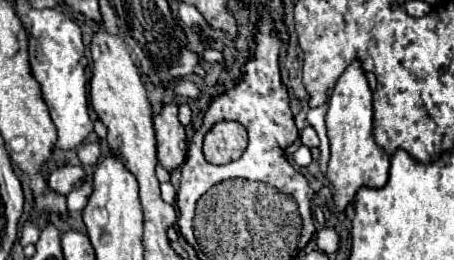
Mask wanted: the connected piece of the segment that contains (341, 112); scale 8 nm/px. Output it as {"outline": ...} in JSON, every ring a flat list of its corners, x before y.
{"outline":[[354,59,346,71,340,75,332,97,328,101,328,113,326,113,326,127,328,127,328,139,330,139,330,163,326,177,332,183,332,193,336,201,336,209,344,211,346,205,354,199,356,191,360,187,384,187,388,181,388,169,390,169,390,155,374,141,372,135,372,91,368,87,366,73,362,69,362,61]]}

